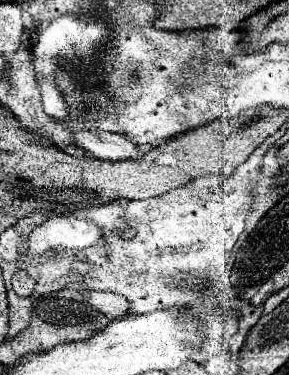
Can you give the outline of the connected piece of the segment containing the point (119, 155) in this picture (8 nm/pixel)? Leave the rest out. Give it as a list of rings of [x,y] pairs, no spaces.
[[[77,132],[77,146],[95,158],[107,158],[111,162],[123,162],[127,158],[143,156],[143,150],[135,146],[127,136],[113,132]]]

